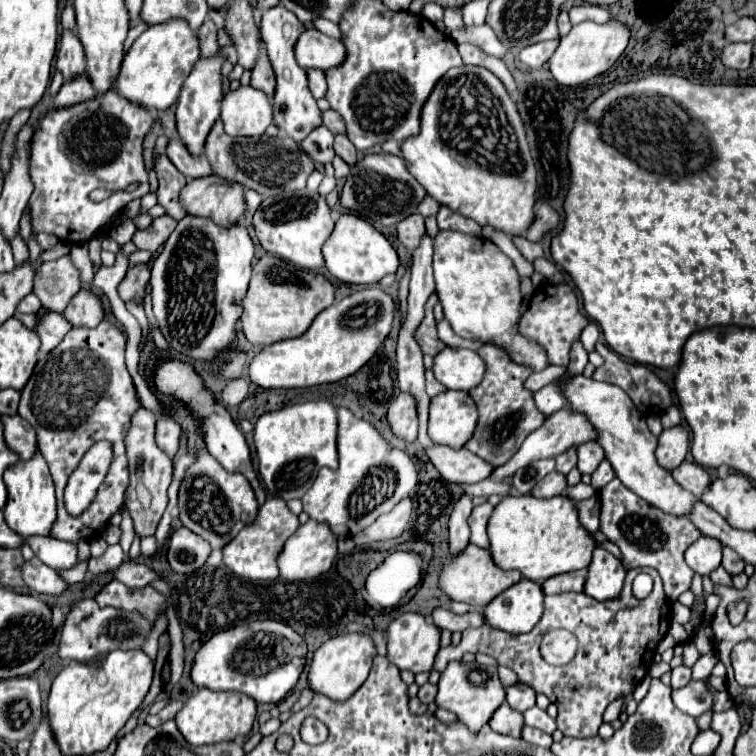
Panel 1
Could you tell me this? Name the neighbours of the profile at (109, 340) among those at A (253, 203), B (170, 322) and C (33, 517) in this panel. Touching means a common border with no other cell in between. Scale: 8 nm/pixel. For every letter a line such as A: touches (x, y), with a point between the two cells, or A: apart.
A: apart
B: apart
C: touches (53, 486)

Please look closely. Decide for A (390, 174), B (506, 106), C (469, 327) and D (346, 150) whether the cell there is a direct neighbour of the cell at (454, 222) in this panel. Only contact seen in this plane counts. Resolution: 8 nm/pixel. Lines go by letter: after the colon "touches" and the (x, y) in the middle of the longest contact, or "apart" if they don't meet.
A: apart
B: touches (460, 213)
C: touches (461, 231)
D: apart

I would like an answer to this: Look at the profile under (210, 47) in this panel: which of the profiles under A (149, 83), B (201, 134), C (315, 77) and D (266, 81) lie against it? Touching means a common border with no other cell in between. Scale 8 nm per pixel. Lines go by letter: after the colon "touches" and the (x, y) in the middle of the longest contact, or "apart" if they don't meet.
A: touches (198, 45)
B: touches (209, 57)
C: apart
D: apart

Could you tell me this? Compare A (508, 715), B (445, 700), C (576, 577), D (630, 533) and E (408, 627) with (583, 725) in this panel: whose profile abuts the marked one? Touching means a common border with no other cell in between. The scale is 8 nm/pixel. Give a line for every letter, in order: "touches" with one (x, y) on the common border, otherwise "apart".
A: apart
B: touches (448, 663)
C: touches (564, 591)
D: touches (659, 576)
E: touches (434, 657)

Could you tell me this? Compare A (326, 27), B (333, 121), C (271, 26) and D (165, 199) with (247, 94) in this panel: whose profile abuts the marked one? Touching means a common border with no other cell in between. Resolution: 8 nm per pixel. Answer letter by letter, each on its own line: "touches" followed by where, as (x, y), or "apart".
A: apart
B: apart
C: touches (271, 110)
D: apart

